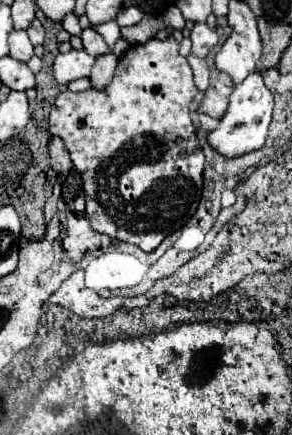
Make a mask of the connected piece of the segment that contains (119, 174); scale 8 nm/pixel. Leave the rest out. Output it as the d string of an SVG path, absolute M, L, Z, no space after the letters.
M169 37L167 41L161 41L161 39L151 39L149 43L145 45L133 45L121 59L119 59L119 65L117 65L117 71L115 71L115 77L113 81L105 87L105 89L87 89L87 91L81 91L81 93L73 93L73 91L63 91L57 95L53 107L51 107L51 117L49 117L49 131L51 135L57 135L63 139L69 155L71 155L71 161L75 165L75 169L81 173L81 179L83 179L83 193L85 193L85 219L91 223L91 227L97 231L97 233L105 233L113 239L119 239L119 241L125 241L125 243L133 243L137 247L141 247L143 251L155 251L159 247L159 243L175 233L177 229L181 229L197 211L197 205L201 201L201 189L203 189L203 165L205 165L205 155L203 155L203 147L199 145L199 139L197 139L197 133L195 133L195 127L191 123L191 115L189 115L189 107L191 107L191 101L197 93L197 87L195 87L195 81L193 81L193 71L191 71L191 65L187 63L185 57L179 55L179 43Z

